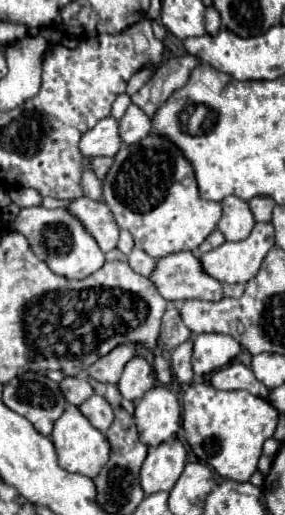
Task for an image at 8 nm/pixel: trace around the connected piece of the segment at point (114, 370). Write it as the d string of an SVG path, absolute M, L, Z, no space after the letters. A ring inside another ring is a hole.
M119 344L107 356L101 356L87 368L87 374L99 382L119 382L125 364L137 356L135 344Z

